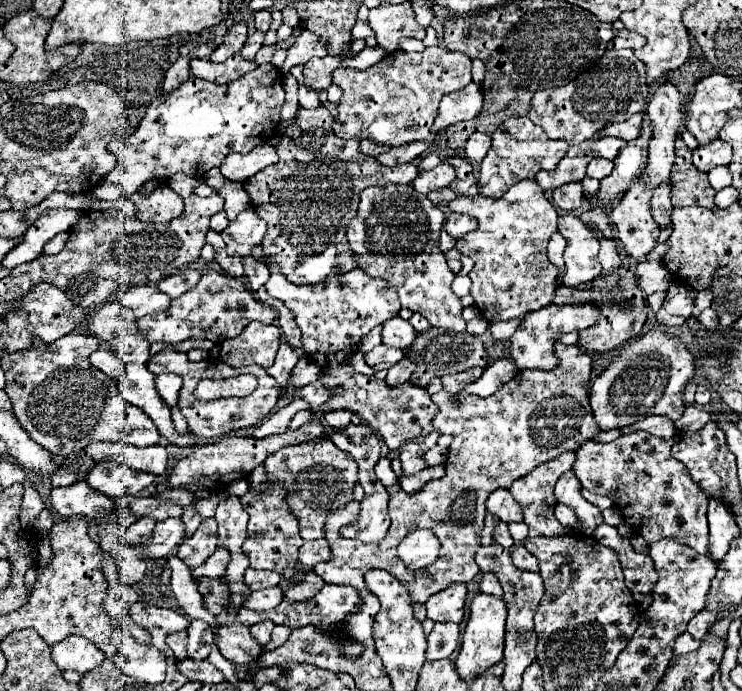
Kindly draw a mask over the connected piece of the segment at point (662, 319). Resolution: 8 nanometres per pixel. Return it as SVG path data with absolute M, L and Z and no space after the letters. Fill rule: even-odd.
M661 308L661 310L657 312L657 322L663 324L663 326L669 326L669 328L679 328L679 326L685 324L685 318L681 318L681 316L671 316L671 314L667 314L667 312Z

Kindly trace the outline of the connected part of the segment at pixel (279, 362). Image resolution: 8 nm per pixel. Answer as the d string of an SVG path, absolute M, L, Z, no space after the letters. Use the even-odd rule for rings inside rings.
M283 340L279 346L279 354L275 358L275 364L269 368L269 374L279 382L281 390L287 388L289 374L291 374L293 366L297 364L297 360L299 360L299 354L297 354L295 346L291 346L287 340Z

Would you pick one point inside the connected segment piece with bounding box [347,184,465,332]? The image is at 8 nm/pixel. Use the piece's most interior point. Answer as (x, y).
(395, 235)

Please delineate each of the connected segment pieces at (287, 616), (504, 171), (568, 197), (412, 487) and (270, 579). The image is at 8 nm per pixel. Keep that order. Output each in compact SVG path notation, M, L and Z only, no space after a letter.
M325 584L323 590L321 590L315 598L311 598L311 600L307 600L307 602L287 602L287 600L283 600L277 608L273 608L273 610L269 610L269 612L253 612L253 610L241 606L239 612L237 612L237 622L251 626L251 624L261 622L261 620L271 620L271 622L275 622L275 624L285 624L285 626L289 626L289 628L315 624L315 626L319 626L319 628L331 632L331 630L335 628L335 624L337 624L337 622L343 622L343 618L345 618L349 612L353 612L357 606L359 606L359 594L357 594L355 588L351 588L351 586L341 586L341 584Z
M519 116L503 122L491 138L493 146L481 162L479 170L479 194L487 198L501 198L501 194L505 194L513 184L525 178L535 178L535 174L545 168L543 160L549 162L549 168L555 168L569 150L569 144L565 140L547 138L547 134L543 134L543 128L533 124L529 116Z
M563 184L553 192L553 202L581 202L581 184Z
M439 464L439 466L429 466L429 468L423 468L421 472L417 474L411 474L411 476L401 476L399 478L399 484L405 492L415 492L415 490L421 490L423 484L427 484L429 480L435 480L435 478L441 478L445 474L445 466Z
M247 568L245 572L245 582L251 590L263 590L263 588L273 588L275 584L279 584L281 574L275 570L253 570Z

